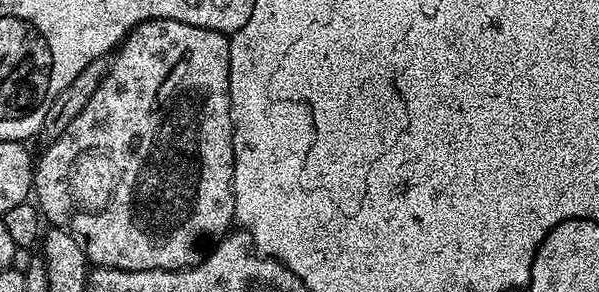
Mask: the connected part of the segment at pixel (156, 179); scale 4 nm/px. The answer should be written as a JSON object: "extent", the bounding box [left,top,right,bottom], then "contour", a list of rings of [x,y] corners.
{"extent":[34,20,236,272],"contour":[[[144,20],[141,24],[137,24],[136,27],[124,37],[119,47],[115,49],[108,66],[108,72],[104,76],[103,82],[98,86],[98,90],[94,90],[94,98],[90,98],[86,110],[82,110],[78,114],[78,118],[74,118],[74,122],[70,122],[70,126],[66,126],[66,134],[62,134],[58,139],[51,141],[51,143],[47,145],[48,149],[46,149],[41,156],[38,156],[34,164],[35,203],[38,205],[43,219],[47,221],[51,227],[65,228],[68,233],[79,242],[82,246],[82,250],[86,254],[89,265],[95,266],[96,268],[117,268],[118,270],[130,270],[131,272],[158,270],[159,268],[176,272],[179,268],[192,268],[200,263],[200,261],[212,251],[214,245],[224,239],[233,227],[236,218],[236,191],[232,188],[232,179],[234,178],[234,146],[232,145],[232,103],[230,102],[230,94],[228,93],[228,71],[230,70],[230,50],[228,49],[228,42],[229,37],[225,35],[225,33],[206,30],[202,26],[190,26],[186,22],[178,22],[177,20]]]}

